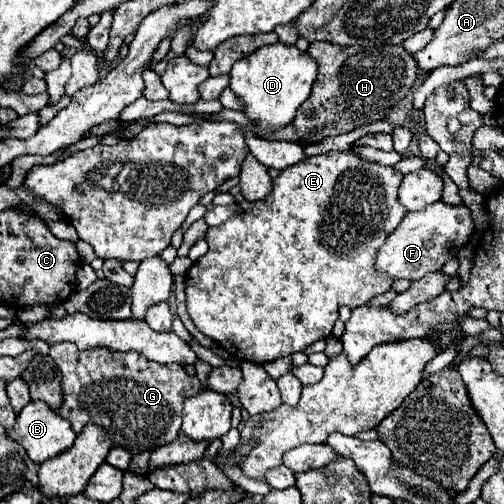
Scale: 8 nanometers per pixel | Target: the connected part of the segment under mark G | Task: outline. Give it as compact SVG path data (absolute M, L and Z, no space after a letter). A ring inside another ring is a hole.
M53 344L49 348L49 356L61 370L61 386L63 386L63 406L57 410L59 416L71 422L75 432L81 432L85 424L103 426L115 446L127 448L131 454L139 454L143 450L153 452L155 448L169 444L179 436L181 430L181 410L183 400L195 396L203 390L197 376L187 376L181 364L157 364L151 362L137 352L111 352L111 350L77 350L75 344Z

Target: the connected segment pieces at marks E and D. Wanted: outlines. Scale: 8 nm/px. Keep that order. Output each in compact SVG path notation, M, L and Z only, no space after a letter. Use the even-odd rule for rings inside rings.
M333 150L327 154L311 156L311 158L305 158L297 164L281 170L281 174L277 178L273 178L271 194L267 194L263 200L255 202L251 206L251 210L239 212L239 214L231 216L231 220L223 222L221 226L207 230L205 240L209 242L209 250L205 256L201 256L197 262L193 262L193 266L189 268L187 276L185 276L185 280L187 280L187 290L185 290L187 292L187 312L189 312L191 320L195 322L195 326L205 336L215 340L221 348L225 348L231 356L235 356L237 360L249 360L249 362L257 362L257 364L273 362L281 356L301 352L309 344L331 336L331 330L333 330L333 324L337 322L337 312L341 306L349 306L349 308L363 306L371 298L387 292L393 284L391 276L375 270L375 256L377 256L381 244L385 242L385 238L399 226L399 222L407 214L407 210L399 204L399 198L397 198L401 180L403 180L403 174L399 170L395 170L393 166L381 166L377 162L369 162L361 156L357 156L353 150L345 150L345 152Z
M283 42L263 46L257 52L241 58L233 64L229 88L239 96L243 112L259 128L283 128L293 122L297 108L309 98L311 86L317 78L317 62L301 52L295 44L287 46Z

